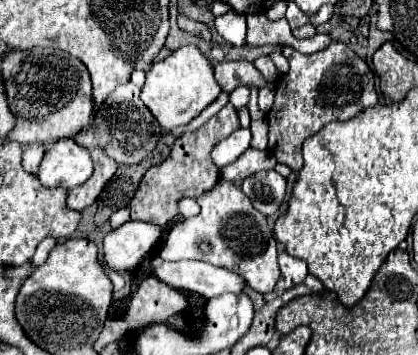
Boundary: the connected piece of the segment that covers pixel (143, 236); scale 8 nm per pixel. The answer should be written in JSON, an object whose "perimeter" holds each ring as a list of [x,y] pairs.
{"perimeter":[[[145,221],[123,223],[103,239],[103,257],[113,271],[131,271],[161,237],[157,225]]]}

